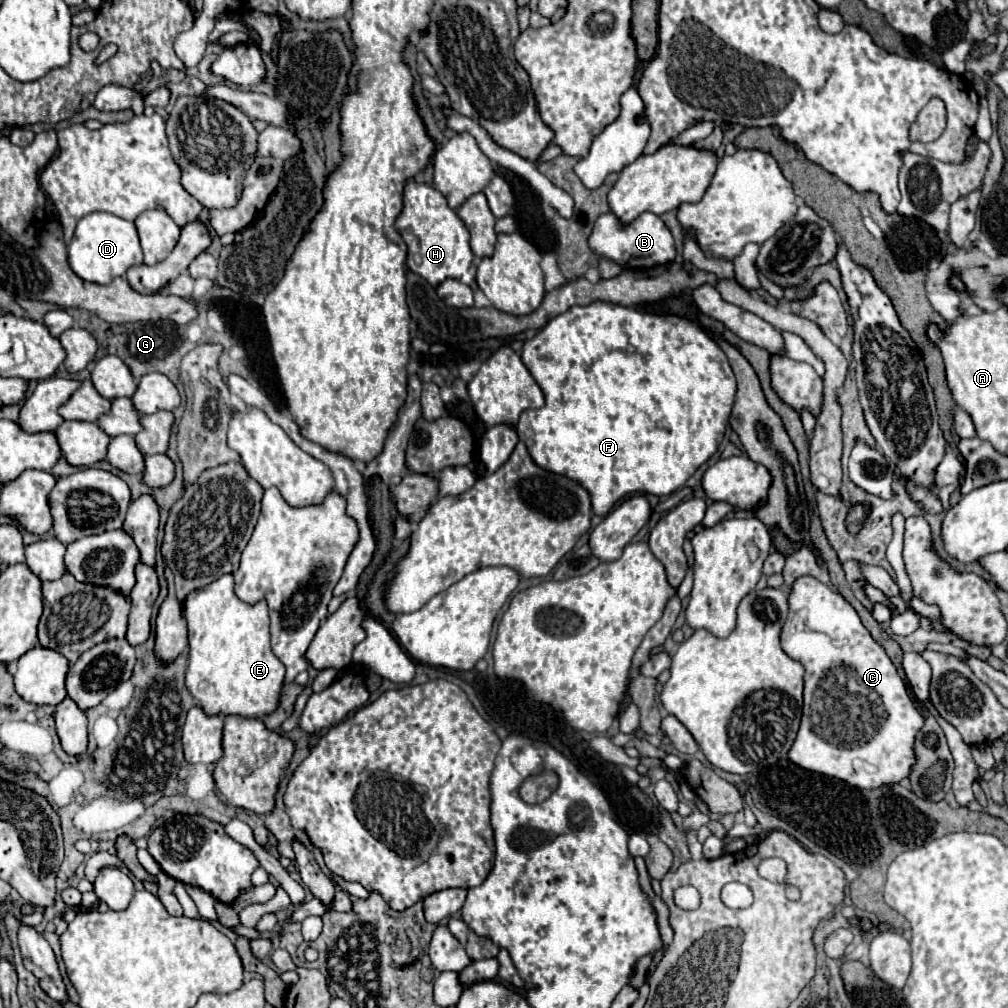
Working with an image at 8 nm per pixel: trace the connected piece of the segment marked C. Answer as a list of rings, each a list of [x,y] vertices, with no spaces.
[[[813,576],[797,578],[789,590],[789,618],[781,630],[781,646],[789,658],[801,662],[805,668],[803,716],[789,760],[805,770],[839,778],[857,788],[879,788],[901,782],[915,764],[913,742],[925,718],[915,708],[897,668],[861,624],[855,608],[839,592],[833,592]]]

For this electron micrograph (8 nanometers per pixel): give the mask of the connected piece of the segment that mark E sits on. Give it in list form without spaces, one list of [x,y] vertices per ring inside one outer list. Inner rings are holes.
[[[225,574],[209,586],[191,592],[183,602],[189,630],[189,660],[185,686],[209,716],[239,714],[261,718],[277,708],[285,666],[271,652],[270,618],[265,600],[245,604],[233,592],[233,576]]]

